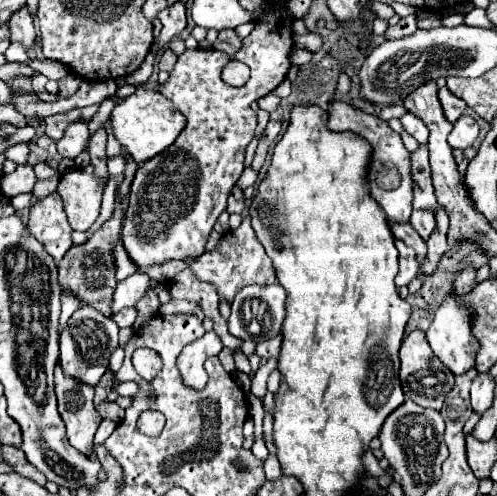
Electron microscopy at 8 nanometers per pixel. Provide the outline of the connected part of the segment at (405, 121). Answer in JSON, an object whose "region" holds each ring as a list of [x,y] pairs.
{"region":[[[407,112],[403,118],[401,118],[401,124],[405,128],[405,132],[409,132],[419,144],[427,144],[427,138],[429,138],[429,132],[427,132],[427,126],[423,124],[421,118],[417,118],[415,114]]]}

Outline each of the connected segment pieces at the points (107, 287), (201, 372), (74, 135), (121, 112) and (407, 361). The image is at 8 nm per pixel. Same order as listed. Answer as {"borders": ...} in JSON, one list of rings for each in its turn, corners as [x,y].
{"borders":[[[[117,194],[115,196],[115,210],[113,210],[111,218],[95,234],[91,234],[91,238],[85,244],[69,248],[65,258],[59,262],[59,284],[61,284],[61,288],[71,290],[85,304],[97,308],[105,316],[111,314],[109,312],[109,302],[111,302],[113,290],[117,286],[117,280],[115,280],[115,258],[111,256],[111,244],[115,244],[115,240],[119,240],[121,218],[123,218],[123,204],[121,204],[119,194]]],[[[207,332],[203,338],[185,346],[177,358],[183,382],[191,388],[203,388],[207,384],[207,372],[203,368],[203,362],[209,356],[217,356],[221,348],[223,344],[215,332]]],[[[75,122],[75,124],[71,124],[71,126],[65,130],[65,136],[57,142],[57,152],[59,152],[63,158],[75,160],[75,158],[85,150],[87,140],[89,140],[87,124],[85,124],[85,122]]],[[[137,86],[137,90],[131,96],[127,96],[123,102],[115,106],[109,122],[111,122],[115,138],[137,164],[163,152],[179,136],[179,132],[185,126],[185,118],[175,110],[169,98],[165,98],[161,92],[147,90],[143,86]]],[[[413,330],[401,344],[401,384],[403,384],[403,392],[405,398],[411,398],[413,402],[417,402],[419,406],[429,406],[433,410],[441,410],[443,400],[447,396],[447,392],[453,388],[453,372],[447,372],[447,368],[443,368],[443,362],[431,352],[431,346],[427,344],[427,338],[421,330]]]]}

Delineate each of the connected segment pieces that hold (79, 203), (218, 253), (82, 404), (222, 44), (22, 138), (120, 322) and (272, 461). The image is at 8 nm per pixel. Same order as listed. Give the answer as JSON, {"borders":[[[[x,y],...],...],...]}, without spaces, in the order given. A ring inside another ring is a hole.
{"borders":[[[[73,168],[59,178],[57,194],[63,200],[65,214],[73,230],[85,232],[99,218],[105,186],[107,180],[99,180],[83,168]]],[[[243,212],[243,222],[241,222],[239,228],[229,230],[227,234],[223,234],[217,248],[211,250],[211,252],[201,254],[199,258],[195,258],[189,264],[189,268],[193,270],[193,274],[199,280],[213,284],[217,294],[221,298],[225,298],[229,304],[235,298],[235,294],[241,288],[249,286],[249,284],[271,284],[271,282],[275,282],[275,272],[273,272],[271,258],[265,254],[261,242],[257,240],[257,236],[255,236],[255,232],[251,228],[247,212]]],[[[55,366],[55,394],[59,402],[59,414],[67,426],[67,438],[71,446],[89,456],[93,446],[93,436],[99,428],[101,416],[93,406],[95,388],[87,388],[87,384],[79,384],[79,380],[71,380],[71,376],[63,376],[63,366]]],[[[223,30],[219,32],[219,38],[215,40],[213,48],[225,52],[227,56],[233,56],[241,48],[241,38],[235,34],[235,30]]],[[[27,124],[27,126],[19,128],[19,130],[15,132],[15,136],[9,138],[9,140],[11,140],[11,142],[29,142],[29,140],[35,138],[35,132],[37,132],[37,130],[35,130],[31,124]]],[[[123,308],[121,312],[117,312],[117,314],[113,316],[113,320],[117,322],[117,326],[119,326],[119,328],[133,326],[135,318],[137,318],[137,310],[135,310],[135,308]]],[[[269,456],[265,462],[263,462],[263,470],[265,470],[265,478],[267,480],[275,480],[275,478],[281,478],[283,476],[283,470],[281,470],[281,464],[275,456]]]]}

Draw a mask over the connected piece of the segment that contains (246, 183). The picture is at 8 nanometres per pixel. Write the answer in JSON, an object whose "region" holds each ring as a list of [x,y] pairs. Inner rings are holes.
{"region":[[[247,167],[241,174],[236,185],[242,189],[245,189],[247,187],[254,185],[254,183],[257,180],[257,177],[258,177],[258,172],[251,169],[250,167]]]}

